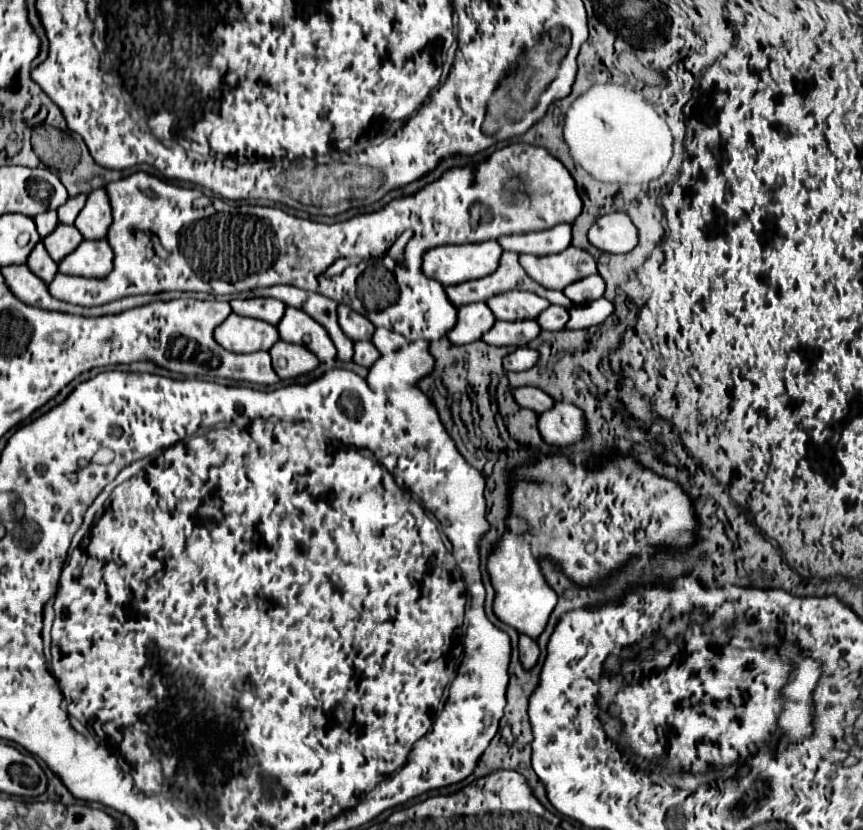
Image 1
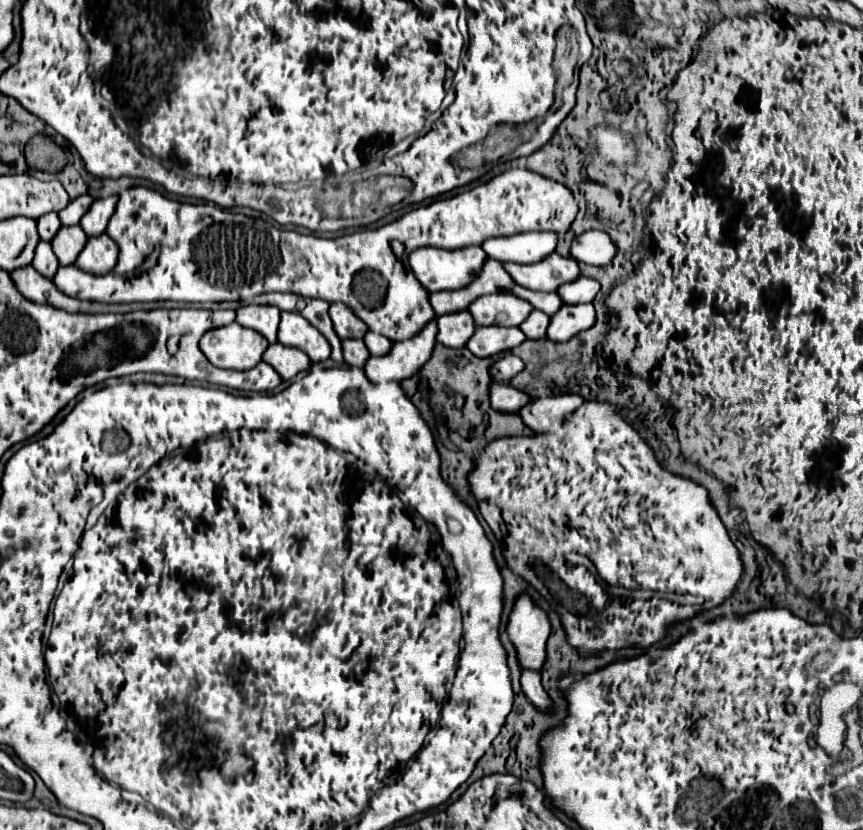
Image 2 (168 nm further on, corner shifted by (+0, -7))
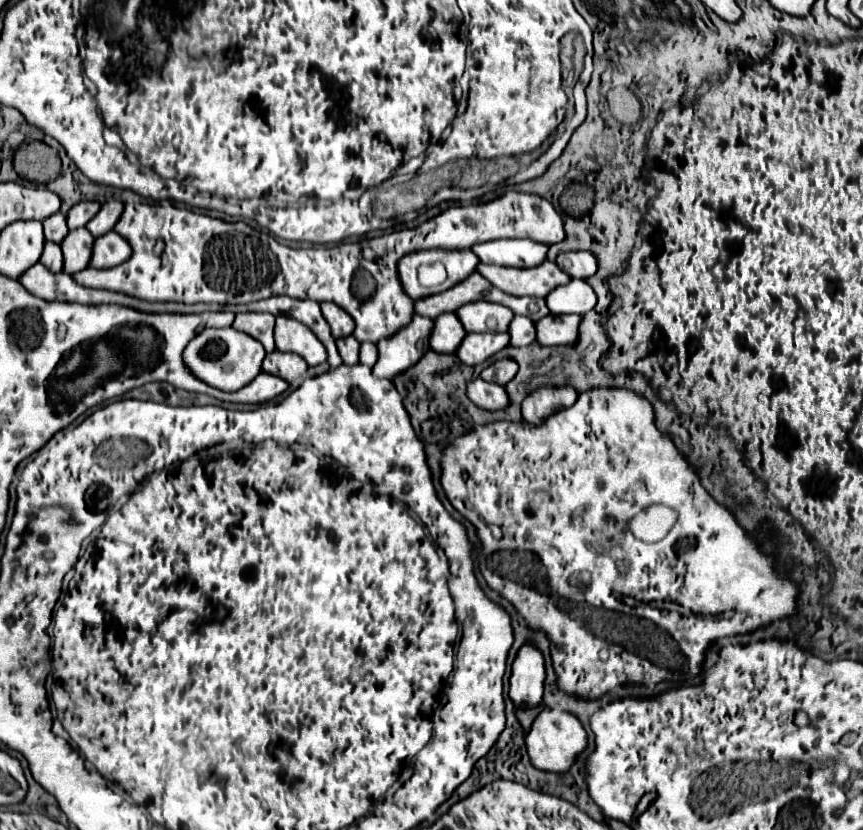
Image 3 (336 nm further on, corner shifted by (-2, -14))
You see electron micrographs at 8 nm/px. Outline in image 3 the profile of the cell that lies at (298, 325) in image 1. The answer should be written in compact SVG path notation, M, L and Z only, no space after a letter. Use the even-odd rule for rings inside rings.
M277 316L275 322L275 348L281 352L295 352L301 354L309 366L317 366L327 360L325 346L313 336L305 324L289 318Z

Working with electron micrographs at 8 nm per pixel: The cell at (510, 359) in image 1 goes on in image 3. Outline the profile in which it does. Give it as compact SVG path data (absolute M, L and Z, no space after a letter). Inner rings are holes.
M503 358L503 360L497 360L493 362L491 366L487 366L483 372L481 372L481 378L485 382L495 382L499 386L505 386L515 374L517 374L517 362L511 360L511 358Z

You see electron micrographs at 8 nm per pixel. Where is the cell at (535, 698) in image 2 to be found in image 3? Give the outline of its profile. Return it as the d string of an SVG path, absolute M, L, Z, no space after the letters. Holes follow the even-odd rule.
M541 710L531 726L531 732L527 734L527 754L531 760L531 766L541 772L553 772L553 774L565 774L571 770L577 756L587 748L587 732L581 726L581 722L569 714L559 710Z

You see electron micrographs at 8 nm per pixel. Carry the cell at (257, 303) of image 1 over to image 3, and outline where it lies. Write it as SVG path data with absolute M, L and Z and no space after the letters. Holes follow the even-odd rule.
M247 312L247 314L235 314L233 328L239 332L245 332L259 340L267 352L275 350L273 344L273 324L275 318L271 314L257 314L257 312Z

